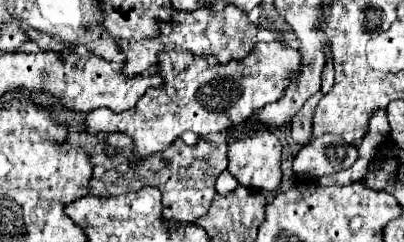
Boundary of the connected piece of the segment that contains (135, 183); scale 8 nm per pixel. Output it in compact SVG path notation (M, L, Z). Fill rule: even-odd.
M70 132L66 142L60 144L62 152L70 148L82 148L90 156L92 178L88 182L88 190L92 196L118 196L136 192L142 186L156 186L162 192L162 218L174 222L194 222L212 202L216 192L214 184L220 172L226 170L226 134L208 134L198 140L196 148L186 146L180 138L176 138L170 148L162 154L152 154L146 162L138 166L126 166L126 158L130 158L130 138L126 134L82 134Z

